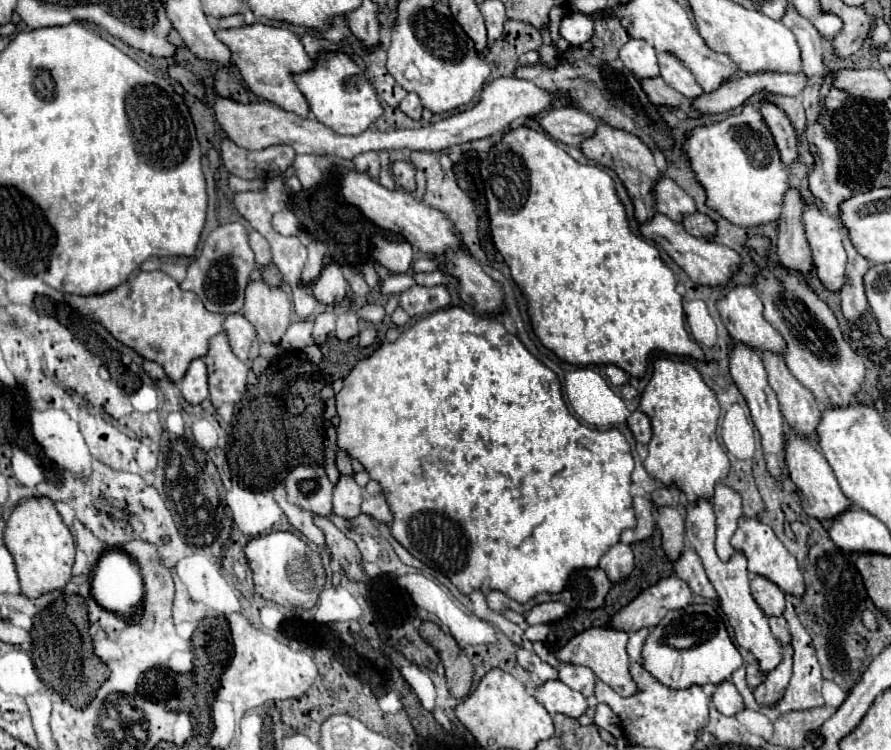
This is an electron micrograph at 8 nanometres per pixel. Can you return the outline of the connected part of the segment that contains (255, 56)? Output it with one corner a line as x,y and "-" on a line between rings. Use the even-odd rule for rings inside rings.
254,23
236,29
216,29
216,37
232,51
232,61
240,69
240,75
252,93
276,103
284,111
292,111
300,117
308,117
310,111
308,103
304,95
298,91
292,73
308,71
312,67
312,59
304,51
304,45
300,43
296,33
284,27

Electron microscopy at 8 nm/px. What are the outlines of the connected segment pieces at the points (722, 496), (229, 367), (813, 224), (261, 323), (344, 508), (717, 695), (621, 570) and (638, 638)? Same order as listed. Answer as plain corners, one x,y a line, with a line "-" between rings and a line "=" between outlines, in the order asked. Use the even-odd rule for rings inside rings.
718,483
714,497
712,497
712,503
714,503
714,511
716,511
716,521
718,521
716,551
718,551
718,557
726,561
734,553
730,539
736,531
738,517
742,515
742,497
732,487
=
224,331
210,339
208,355
204,357
204,361
208,365
212,405
220,407
226,401
240,401
246,391
248,365
236,359
=
804,201
802,219
820,281
830,291
840,291
844,285
846,253
842,247
842,231
838,221
808,201
=
248,281
242,315
256,327
260,341
278,343
292,323
292,305
284,287
=
340,475
336,487
334,487
334,513
344,517
344,519
352,519
360,513
360,503
362,503
362,493
364,489
358,487
358,483
354,481
354,477
348,475
=
722,681
720,685
716,685
712,701
714,701
716,709
724,715
736,715
744,709
742,695
736,691
736,685
730,681
=
618,543
600,559
600,567
606,571
608,579
612,579
612,583
624,581
624,579
628,579
628,575
634,569
634,553
628,545
=
640,629
636,633
630,633
628,639
628,655
632,662
642,662
642,647
648,639
648,629

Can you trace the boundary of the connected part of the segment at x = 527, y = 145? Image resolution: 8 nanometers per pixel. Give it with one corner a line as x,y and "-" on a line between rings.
516,127
514,131
504,133
488,151
486,159
480,161
480,177
484,181
484,191
488,199
488,215
490,215
490,231
496,249
502,253
504,263
510,267
512,279
518,283
522,293
528,299
528,313
532,317
534,331
544,347
554,351
562,361
572,365
618,365
630,377
642,377
648,363
648,353
664,351
664,353
684,353
684,357
704,359
702,347
688,335
684,327
684,311
682,311
682,297
676,293
676,277
674,273
662,263
660,253
654,245
638,237
626,217
626,209
616,195
614,179
600,167
600,165
582,165
574,161
558,143
554,143
544,131
534,131
530,127

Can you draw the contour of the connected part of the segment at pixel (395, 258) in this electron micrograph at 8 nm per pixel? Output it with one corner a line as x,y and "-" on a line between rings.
376,235
374,259
380,261
380,265
390,273
406,273
412,265
412,247
408,243
396,243
382,235

